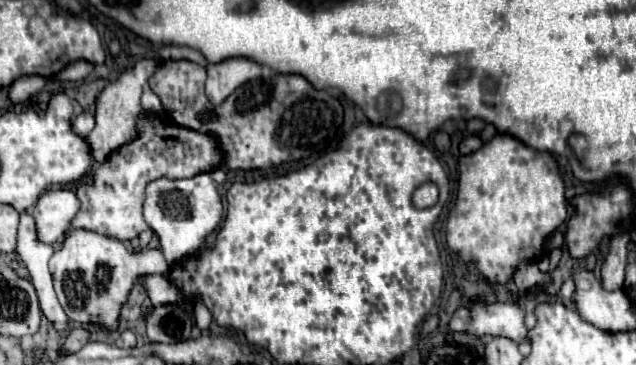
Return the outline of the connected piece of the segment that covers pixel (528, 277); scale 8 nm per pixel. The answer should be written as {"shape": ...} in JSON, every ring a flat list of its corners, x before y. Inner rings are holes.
{"shape":[[522,264,522,266,518,268,518,272,514,274,514,282,516,282,518,288,526,288,526,286,532,288,532,286,536,286,536,284,540,284,540,282,550,281,551,275,540,272,536,264]]}

